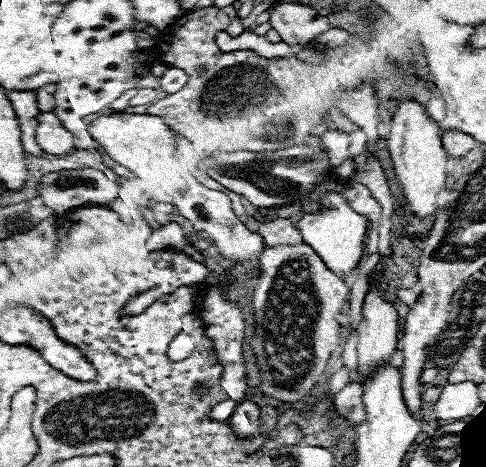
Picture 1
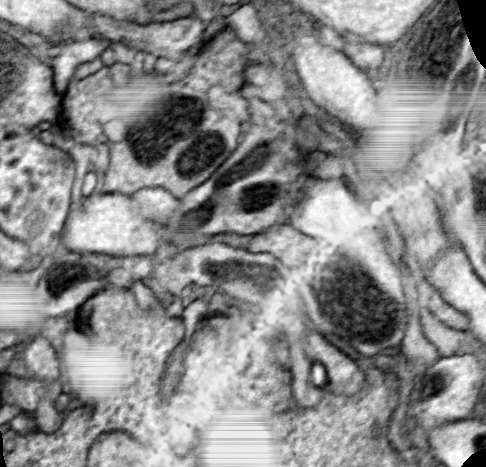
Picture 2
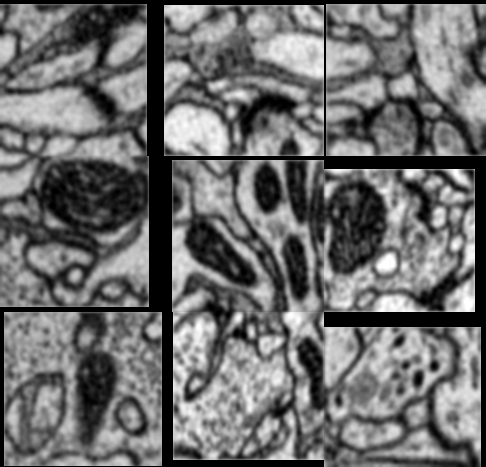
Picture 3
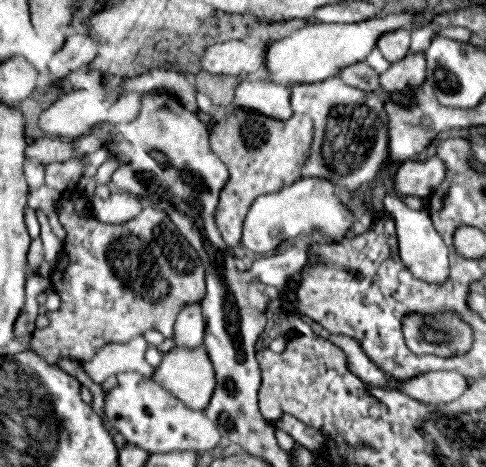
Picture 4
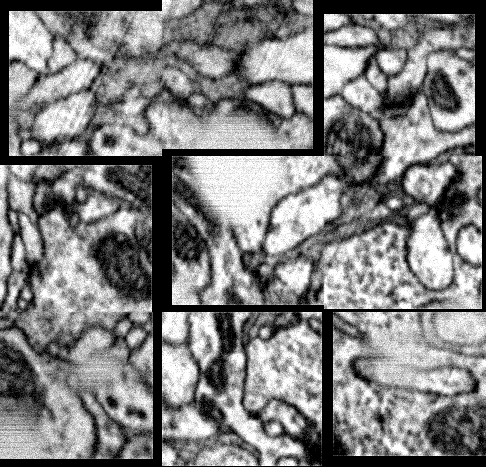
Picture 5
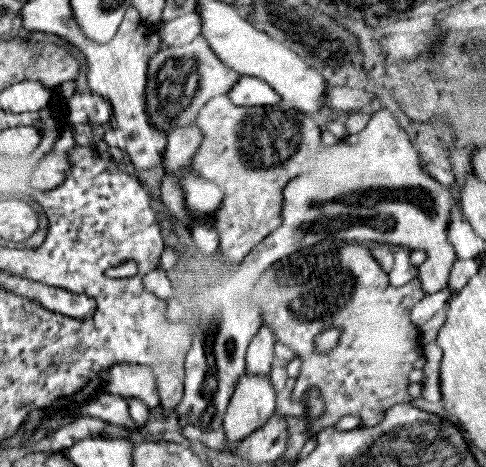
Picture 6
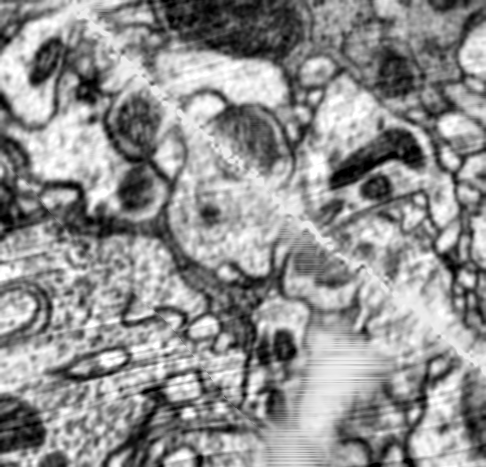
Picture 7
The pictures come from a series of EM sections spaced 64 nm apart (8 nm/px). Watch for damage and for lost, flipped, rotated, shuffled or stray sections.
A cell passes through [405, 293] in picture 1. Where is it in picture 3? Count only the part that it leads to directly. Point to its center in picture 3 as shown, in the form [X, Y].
[124, 40]

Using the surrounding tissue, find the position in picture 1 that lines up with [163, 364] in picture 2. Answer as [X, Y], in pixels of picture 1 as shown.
[125, 294]

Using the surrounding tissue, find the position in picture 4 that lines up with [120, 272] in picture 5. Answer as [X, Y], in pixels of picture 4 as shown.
[140, 272]

